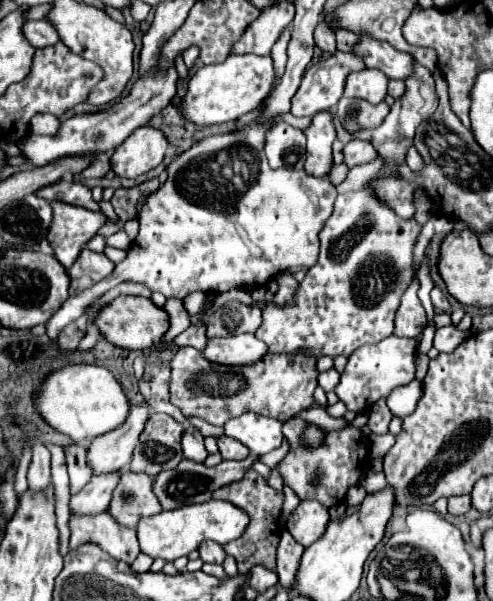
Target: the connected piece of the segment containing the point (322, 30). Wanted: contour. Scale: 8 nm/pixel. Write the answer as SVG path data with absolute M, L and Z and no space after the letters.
M321 21L315 29L315 45L327 55L333 55L337 51L335 49L335 33L327 27L325 21Z

